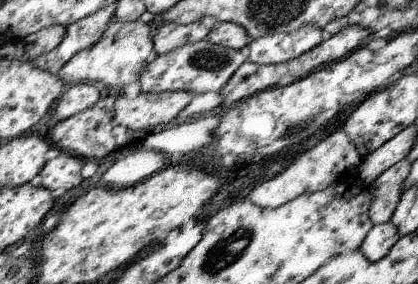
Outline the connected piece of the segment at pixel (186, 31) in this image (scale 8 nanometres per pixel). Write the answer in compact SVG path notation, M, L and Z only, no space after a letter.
M209 16L185 25L167 22L154 37L155 53L164 54L176 47L205 40L217 23L219 21Z

